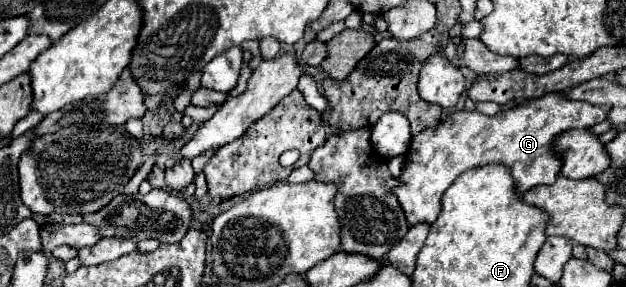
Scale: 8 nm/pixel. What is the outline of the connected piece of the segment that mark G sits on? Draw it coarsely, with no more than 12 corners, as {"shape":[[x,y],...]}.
{"shape":[[562,94],[484,116],[458,110],[412,138],[396,194],[432,224],[456,176],[510,168],[518,194],[552,184],[552,140],[608,106]]}

